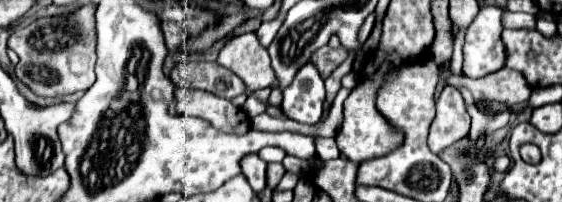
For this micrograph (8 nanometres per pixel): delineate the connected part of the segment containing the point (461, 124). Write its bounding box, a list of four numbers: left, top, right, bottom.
[429,87,471,153]

